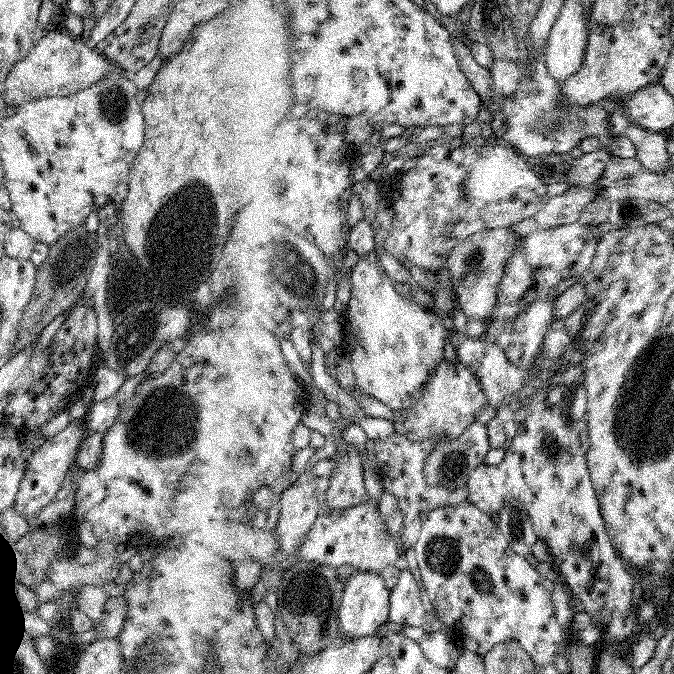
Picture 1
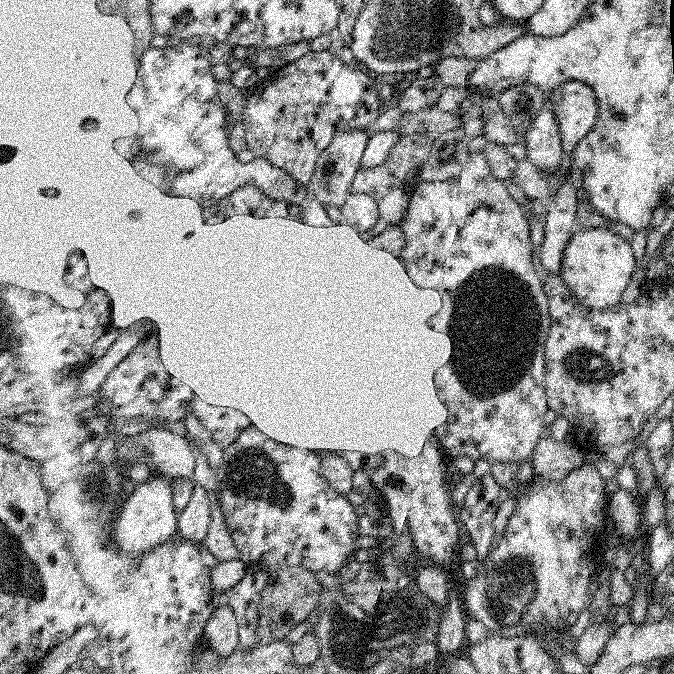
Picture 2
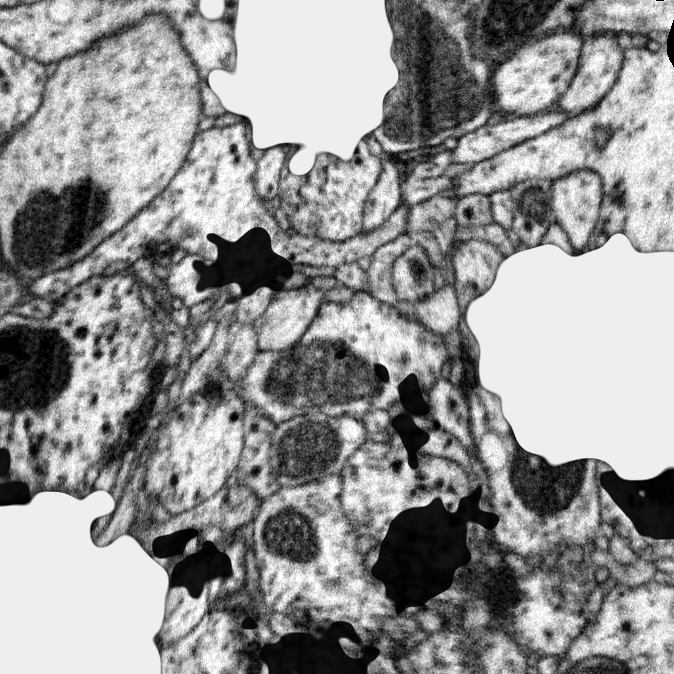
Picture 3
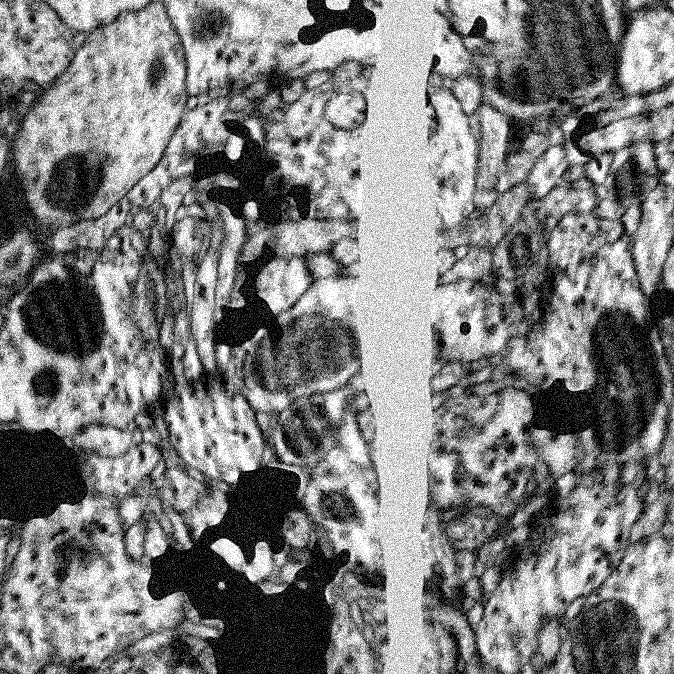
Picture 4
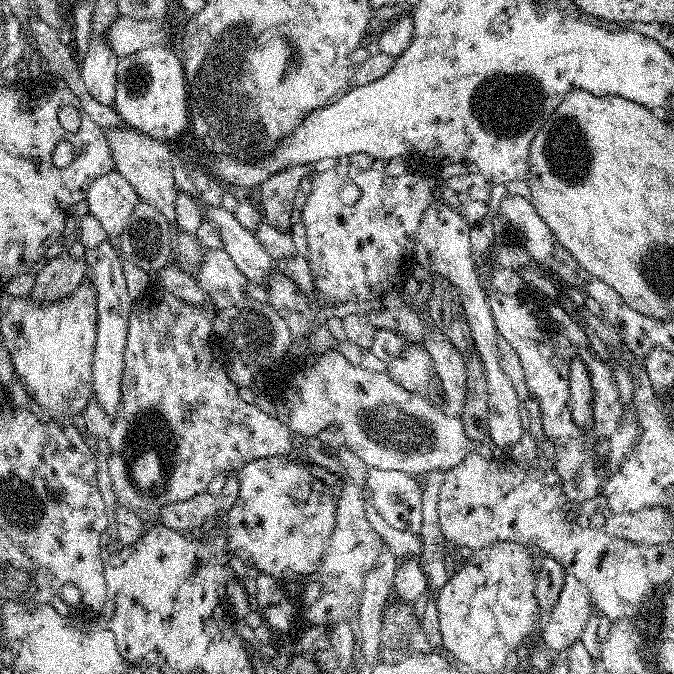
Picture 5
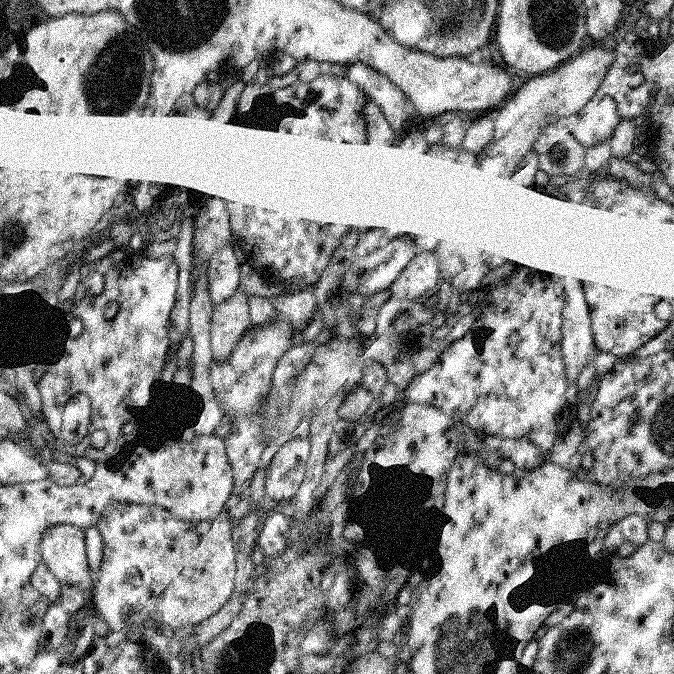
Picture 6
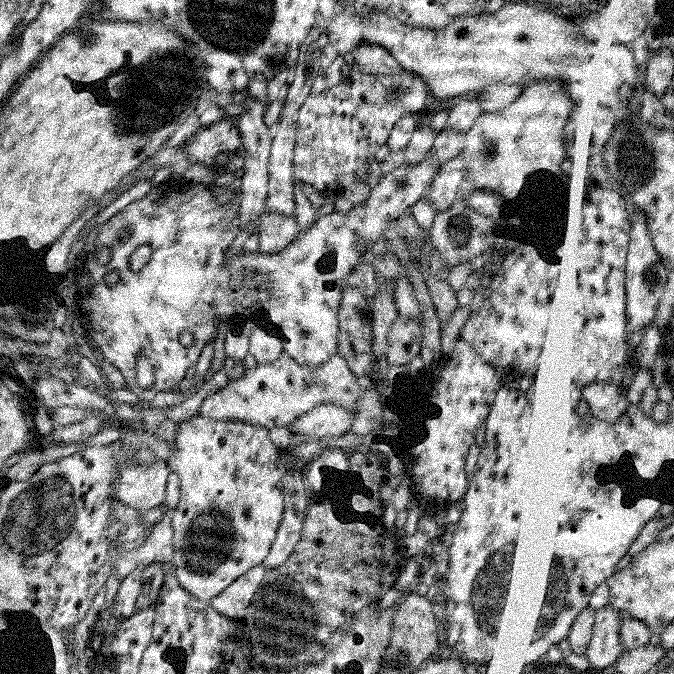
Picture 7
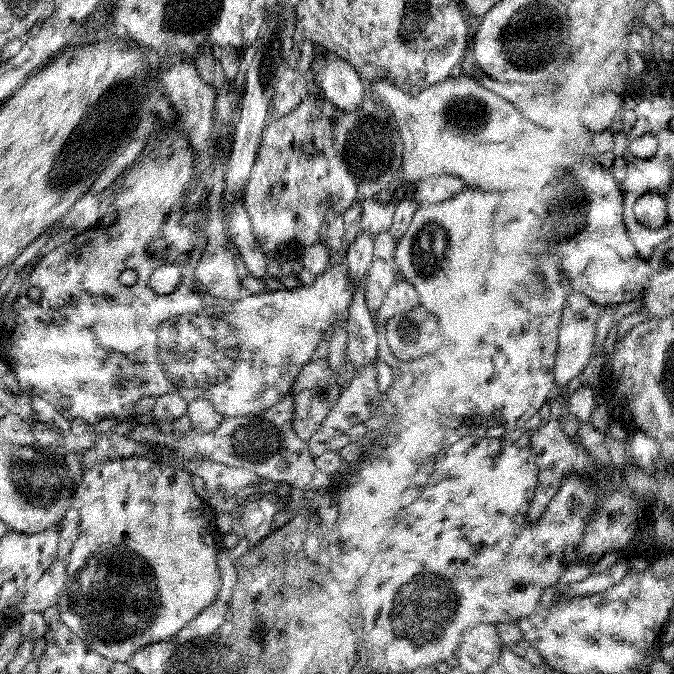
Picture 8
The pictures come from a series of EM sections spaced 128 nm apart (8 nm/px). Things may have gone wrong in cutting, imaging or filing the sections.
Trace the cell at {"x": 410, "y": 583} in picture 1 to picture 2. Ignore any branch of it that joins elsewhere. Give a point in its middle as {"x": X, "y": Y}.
{"x": 193, "y": 522}

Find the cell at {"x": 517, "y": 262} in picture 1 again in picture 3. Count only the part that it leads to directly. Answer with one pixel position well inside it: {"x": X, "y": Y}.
{"x": 416, "y": 272}

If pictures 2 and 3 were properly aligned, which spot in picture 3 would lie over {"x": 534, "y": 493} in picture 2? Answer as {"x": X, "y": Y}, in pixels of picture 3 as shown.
{"x": 619, "y": 604}

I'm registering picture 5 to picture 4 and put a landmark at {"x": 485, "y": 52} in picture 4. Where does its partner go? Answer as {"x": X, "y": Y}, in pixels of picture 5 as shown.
{"x": 284, "y": 124}

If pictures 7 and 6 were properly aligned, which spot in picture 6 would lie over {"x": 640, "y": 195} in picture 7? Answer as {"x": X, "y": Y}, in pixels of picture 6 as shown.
{"x": 572, "y": 289}

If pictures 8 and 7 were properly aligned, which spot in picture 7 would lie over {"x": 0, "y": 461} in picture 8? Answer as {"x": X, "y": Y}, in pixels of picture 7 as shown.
{"x": 89, "y": 448}

